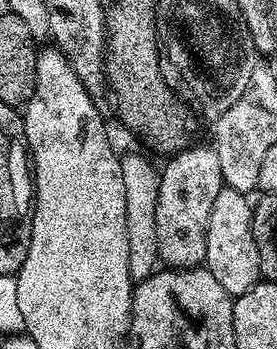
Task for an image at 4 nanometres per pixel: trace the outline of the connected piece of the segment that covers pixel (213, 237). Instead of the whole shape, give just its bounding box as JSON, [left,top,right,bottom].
[205,186,261,298]

